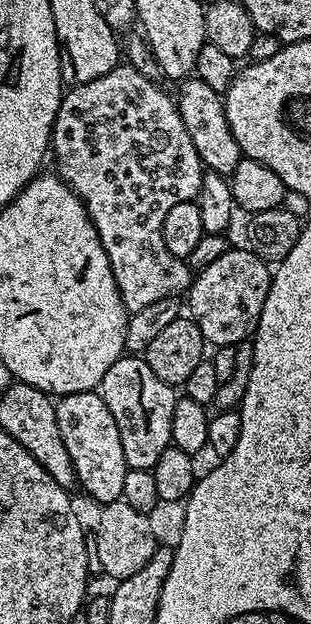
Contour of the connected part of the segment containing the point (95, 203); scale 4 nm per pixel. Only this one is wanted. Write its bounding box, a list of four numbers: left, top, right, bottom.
[52,65,204,313]

